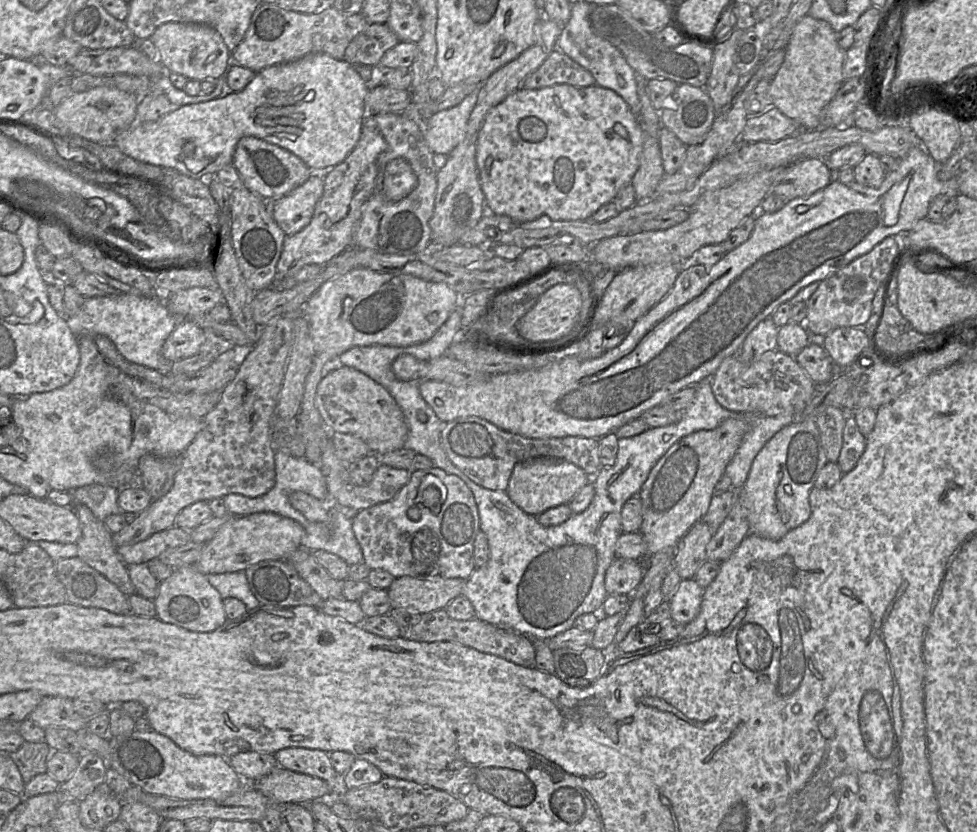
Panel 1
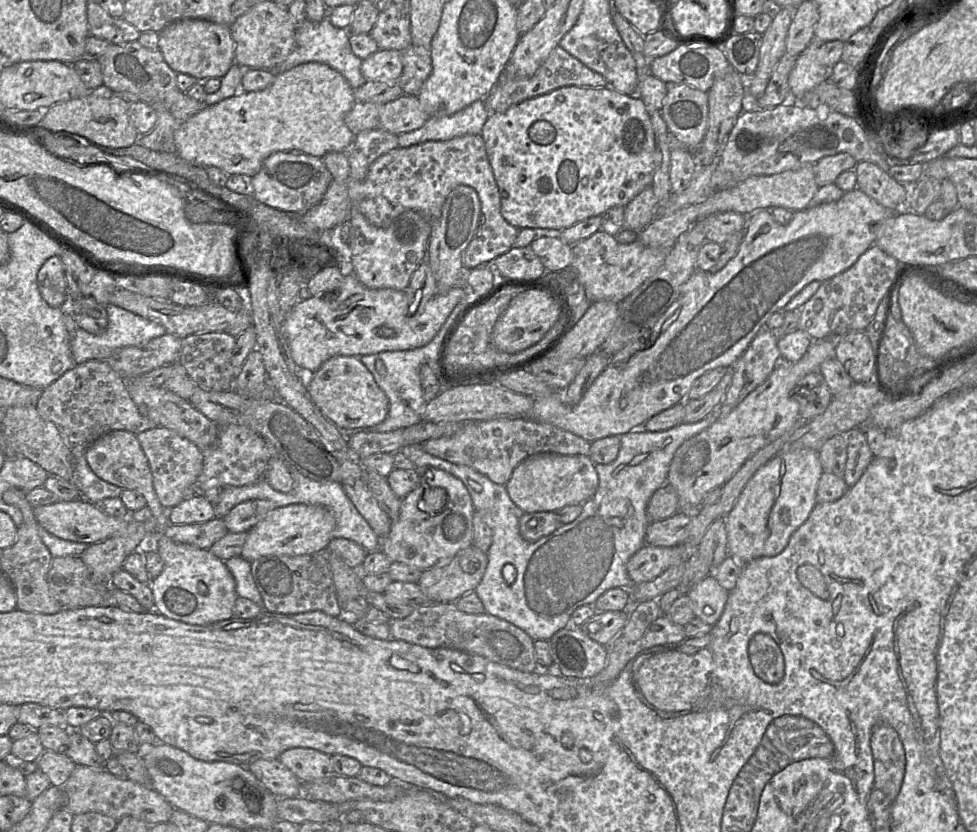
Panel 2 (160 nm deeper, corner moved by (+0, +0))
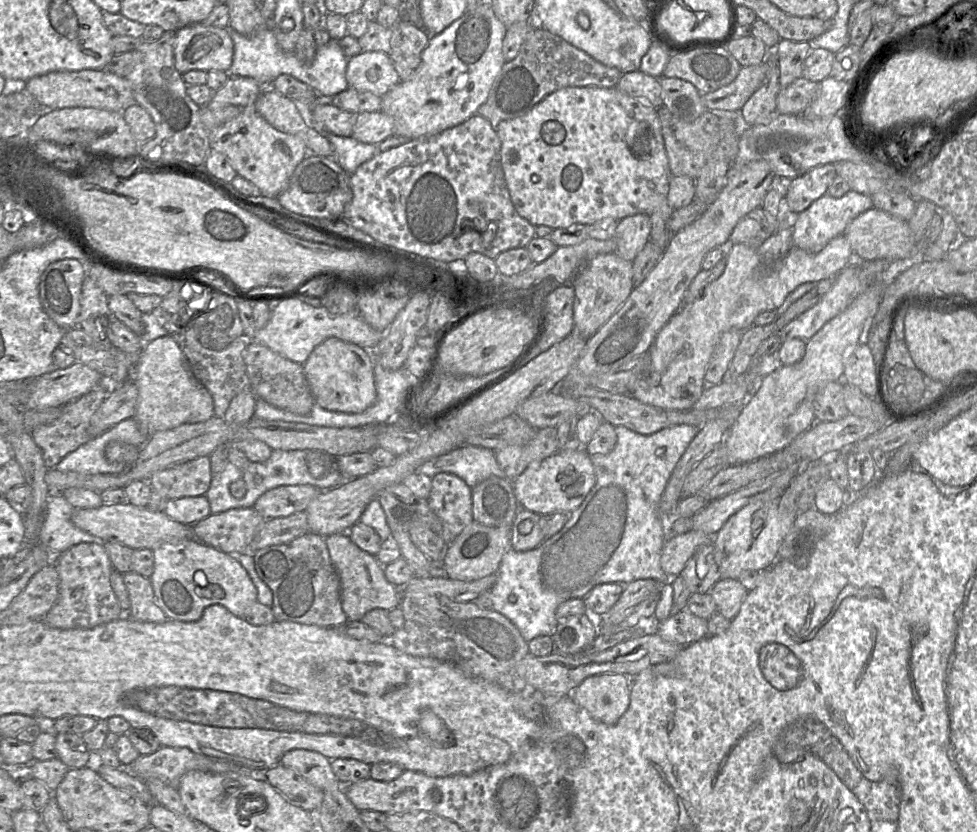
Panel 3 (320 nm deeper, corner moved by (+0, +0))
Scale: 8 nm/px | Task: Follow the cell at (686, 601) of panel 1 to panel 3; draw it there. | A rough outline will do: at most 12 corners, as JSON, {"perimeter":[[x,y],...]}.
{"perimeter":[[738,579],[711,588],[717,613],[733,620],[748,594]]}

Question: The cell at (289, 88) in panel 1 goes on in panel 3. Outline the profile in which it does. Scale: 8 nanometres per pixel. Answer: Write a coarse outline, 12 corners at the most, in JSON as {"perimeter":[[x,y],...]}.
{"perimeter":[[245,106],[209,131],[260,195],[277,198],[304,141]]}

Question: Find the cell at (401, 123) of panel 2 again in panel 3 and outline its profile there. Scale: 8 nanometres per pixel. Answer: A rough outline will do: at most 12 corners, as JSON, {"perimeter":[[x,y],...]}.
{"perimeter":[[379,112],[357,115],[352,138],[378,145],[392,137],[394,120]]}

